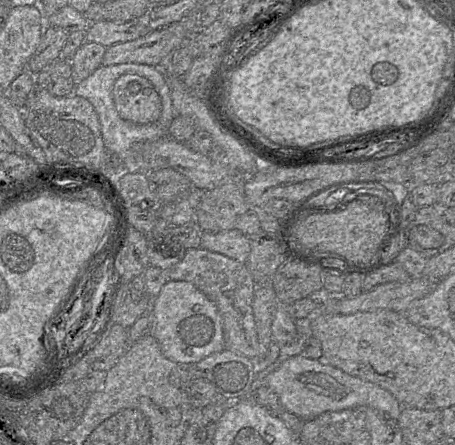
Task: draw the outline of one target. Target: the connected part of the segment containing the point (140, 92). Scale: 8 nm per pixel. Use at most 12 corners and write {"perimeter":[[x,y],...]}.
{"perimeter":[[135,73],[121,75],[112,97],[124,120],[157,122],[161,98]]}

